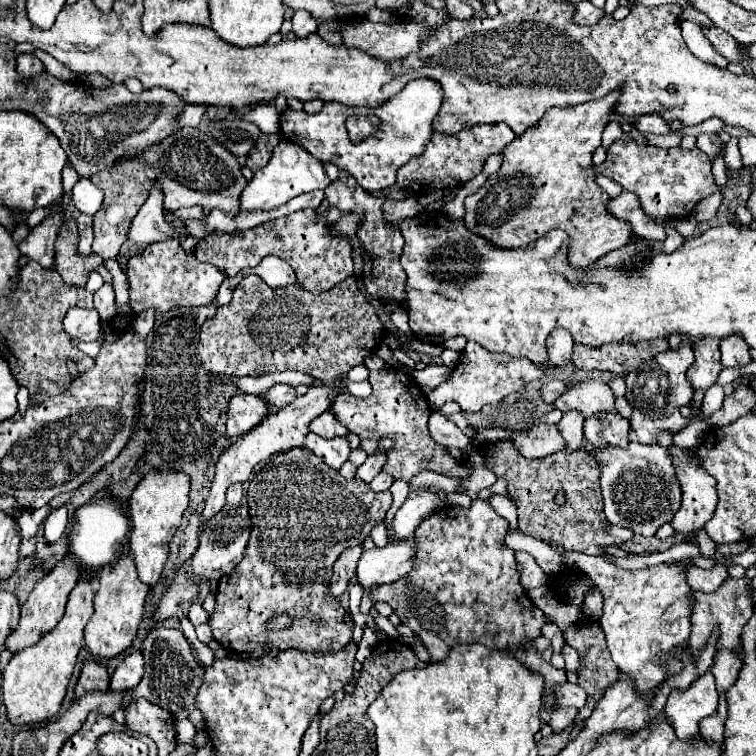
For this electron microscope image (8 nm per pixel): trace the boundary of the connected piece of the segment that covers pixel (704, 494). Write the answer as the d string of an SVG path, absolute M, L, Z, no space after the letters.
M672 446L670 454L674 458L676 474L682 484L682 506L672 518L674 534L696 536L698 530L704 530L704 524L714 516L718 496L716 482L704 472L704 468L692 468L692 464L676 464L682 460L682 448Z

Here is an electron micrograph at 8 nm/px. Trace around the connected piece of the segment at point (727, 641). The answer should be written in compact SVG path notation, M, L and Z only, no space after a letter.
M726 578L724 584L712 592L712 594L702 594L696 592L696 608L692 610L692 632L690 632L690 650L692 650L692 660L696 660L696 656L706 648L708 638L712 636L712 632L718 632L718 642L716 642L716 650L730 650L730 652L740 652L742 644L740 644L740 632L742 626L752 618L752 610L754 604L750 602L750 582L746 578L734 580L734 578Z

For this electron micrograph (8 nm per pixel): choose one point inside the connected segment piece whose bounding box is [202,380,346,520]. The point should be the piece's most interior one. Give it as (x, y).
(287, 429)

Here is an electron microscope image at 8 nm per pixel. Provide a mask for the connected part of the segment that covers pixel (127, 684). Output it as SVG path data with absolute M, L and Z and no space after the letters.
M132 652L128 654L114 670L112 678L110 678L110 690L116 692L124 692L124 690L132 690L134 686L140 684L144 674L144 660L142 660L142 652Z

